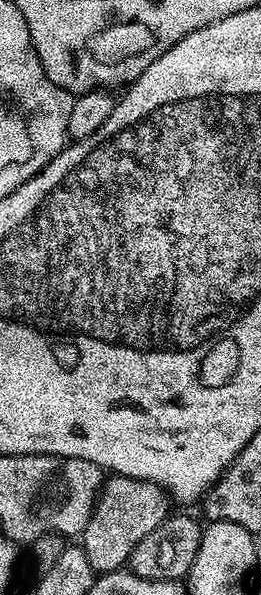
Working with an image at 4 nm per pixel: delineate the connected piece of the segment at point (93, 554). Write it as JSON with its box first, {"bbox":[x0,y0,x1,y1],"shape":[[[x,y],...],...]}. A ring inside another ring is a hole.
{"bbox":[82,474,170,571],"shape":[[[109,474],[105,478],[100,495],[92,510],[90,521],[82,536],[82,546],[86,561],[90,561],[93,571],[119,571],[127,564],[130,553],[146,533],[150,533],[170,514],[170,496],[158,485],[125,475]]]}

